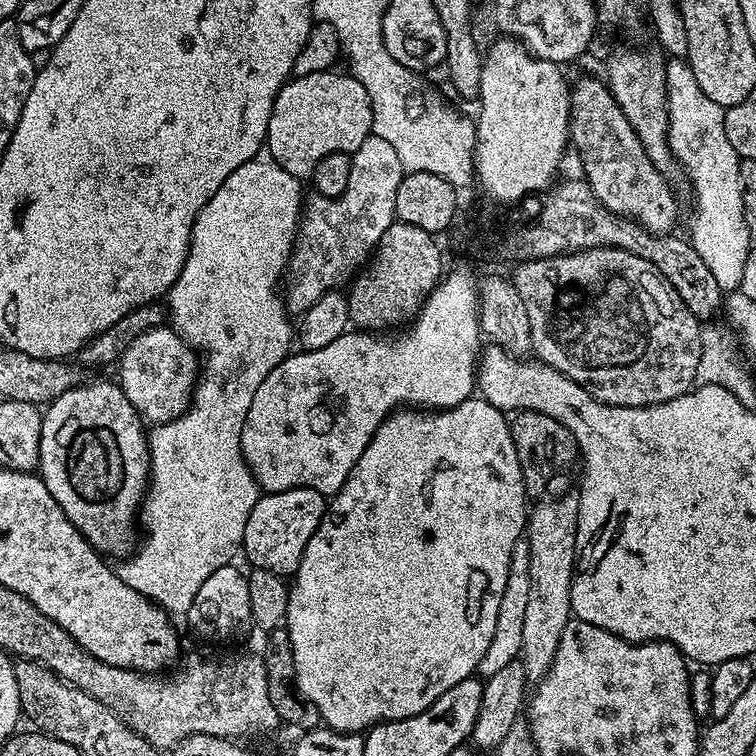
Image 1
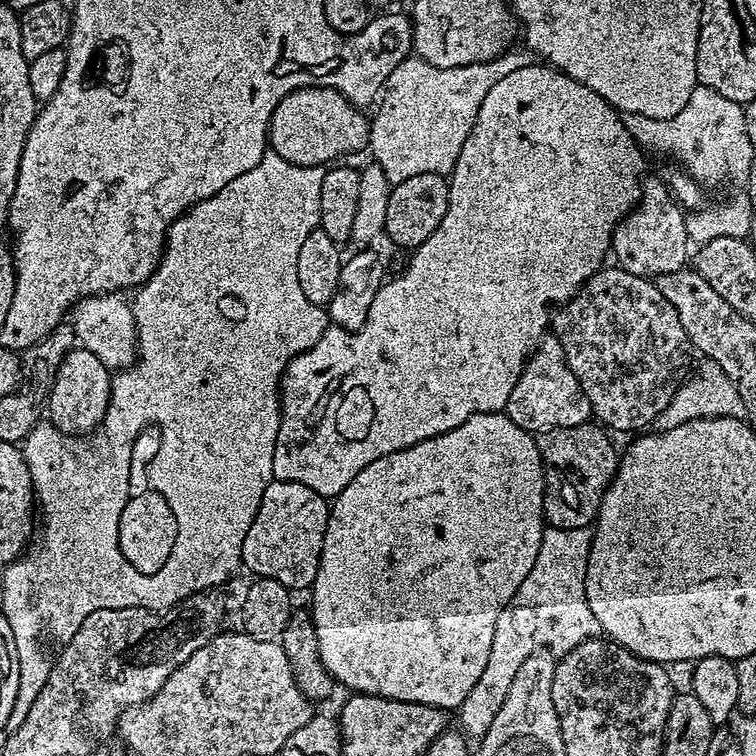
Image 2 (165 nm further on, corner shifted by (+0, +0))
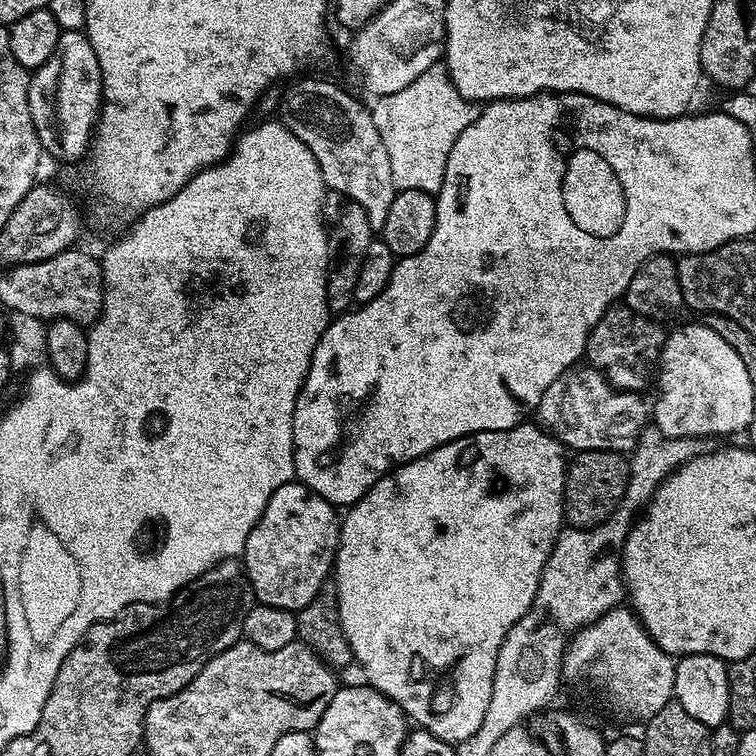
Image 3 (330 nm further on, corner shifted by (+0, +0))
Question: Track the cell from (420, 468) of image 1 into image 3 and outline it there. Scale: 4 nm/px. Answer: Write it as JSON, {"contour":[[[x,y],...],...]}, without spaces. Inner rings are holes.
{"contour":[[[525,422],[514,426],[509,432],[506,430],[494,430],[493,432],[475,432],[473,436],[463,436],[454,442],[446,442],[442,446],[438,446],[434,450],[430,450],[425,456],[414,458],[410,462],[393,468],[387,476],[384,476],[361,498],[357,504],[351,505],[347,509],[348,512],[343,513],[340,520],[340,541],[336,547],[336,562],[334,565],[334,580],[336,576],[336,585],[334,591],[336,594],[336,609],[340,615],[340,625],[346,634],[346,642],[350,642],[350,650],[352,651],[352,659],[362,670],[366,670],[366,678],[369,685],[377,688],[383,696],[389,696],[398,707],[404,711],[404,715],[408,717],[413,725],[426,729],[430,734],[434,734],[438,738],[442,738],[446,743],[453,746],[461,744],[466,740],[478,734],[478,726],[482,726],[482,718],[486,718],[486,706],[490,706],[490,694],[494,690],[494,666],[498,662],[498,650],[502,646],[502,642],[506,638],[506,634],[518,622],[518,618],[522,618],[522,614],[526,614],[526,610],[530,610],[530,606],[534,602],[534,594],[540,585],[542,578],[542,570],[546,566],[546,562],[550,558],[550,554],[556,545],[556,539],[565,527],[564,518],[564,476],[568,472],[569,461],[564,460],[566,449],[560,441],[555,440],[551,432],[540,427],[536,422]]]}

